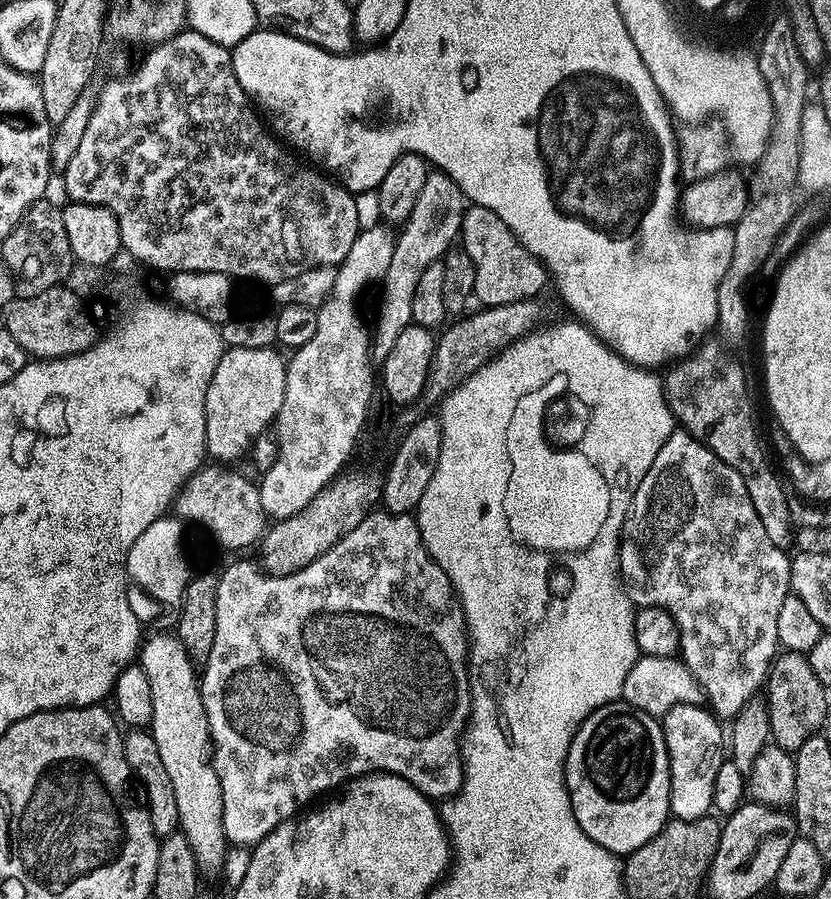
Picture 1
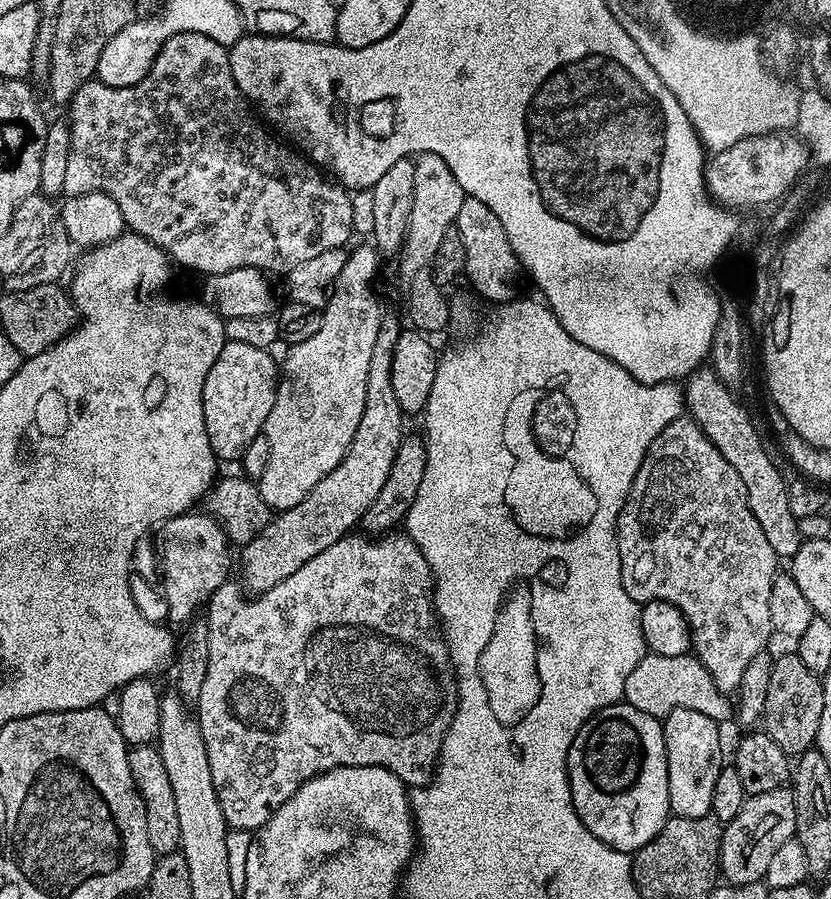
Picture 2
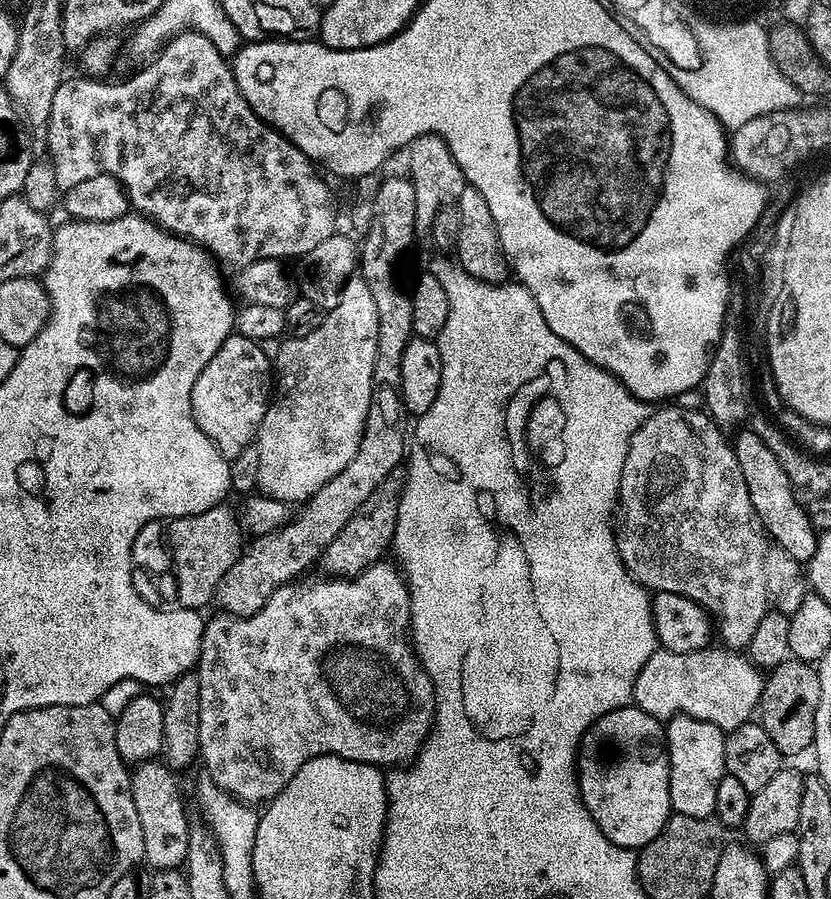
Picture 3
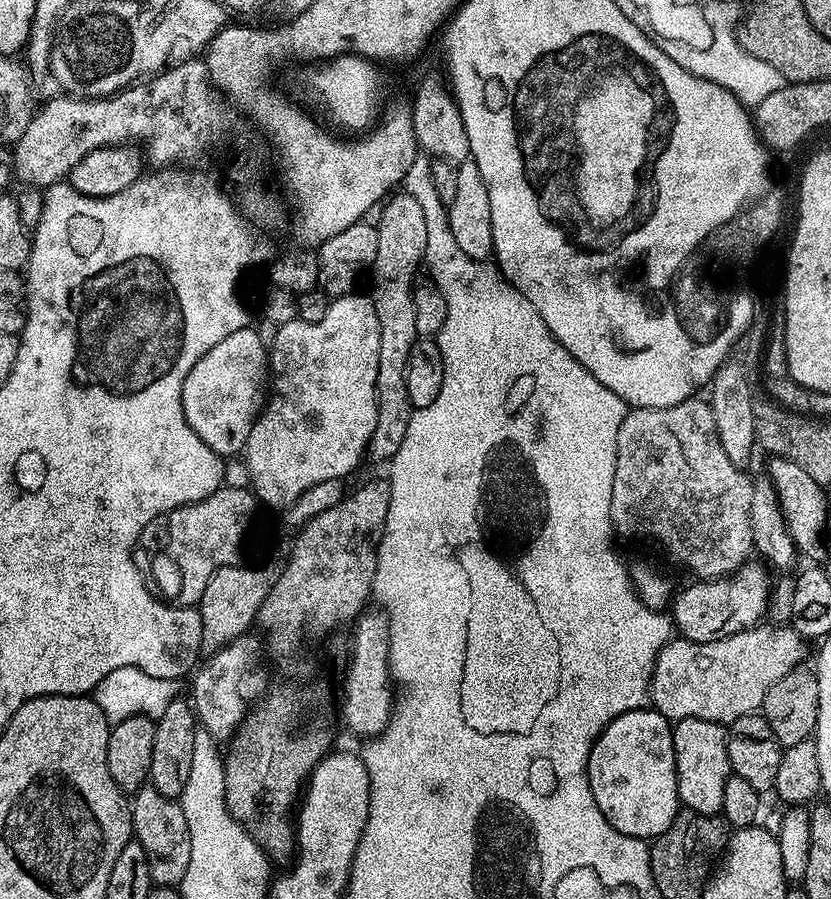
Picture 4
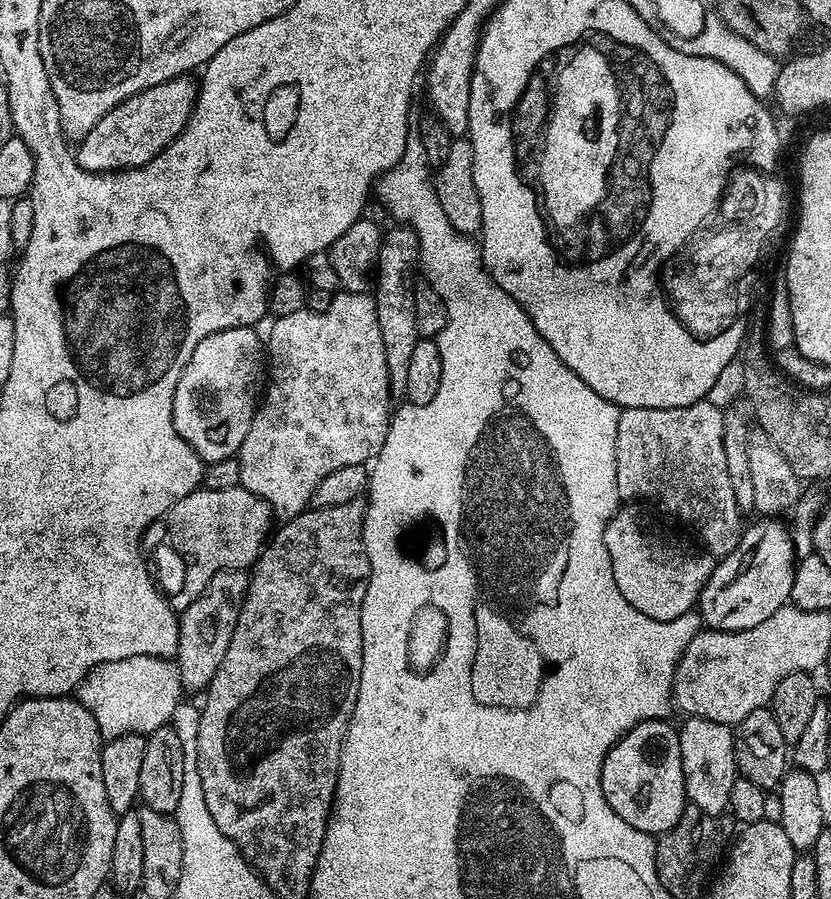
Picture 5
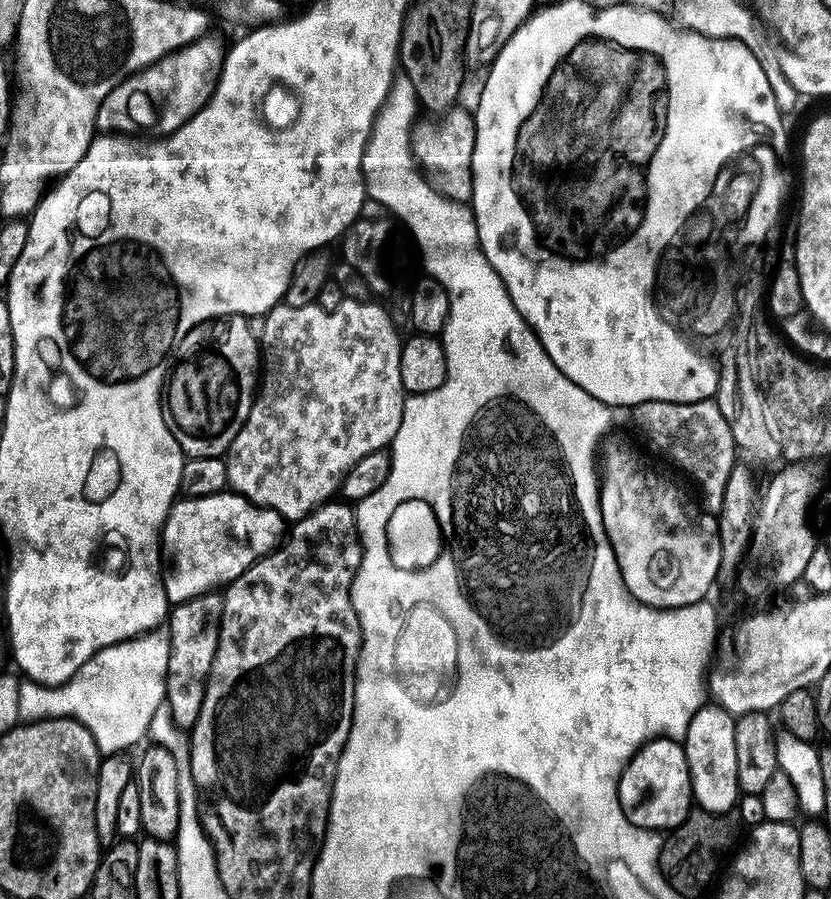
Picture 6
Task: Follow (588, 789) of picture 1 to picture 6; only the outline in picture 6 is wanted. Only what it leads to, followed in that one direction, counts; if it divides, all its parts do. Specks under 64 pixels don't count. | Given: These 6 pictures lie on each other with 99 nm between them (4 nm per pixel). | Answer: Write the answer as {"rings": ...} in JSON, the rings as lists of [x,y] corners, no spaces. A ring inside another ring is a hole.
{"rings":[[[657,738],[642,745],[620,776],[619,798],[626,818],[630,818],[634,826],[653,830],[677,828],[694,808],[690,770],[683,743]]]}

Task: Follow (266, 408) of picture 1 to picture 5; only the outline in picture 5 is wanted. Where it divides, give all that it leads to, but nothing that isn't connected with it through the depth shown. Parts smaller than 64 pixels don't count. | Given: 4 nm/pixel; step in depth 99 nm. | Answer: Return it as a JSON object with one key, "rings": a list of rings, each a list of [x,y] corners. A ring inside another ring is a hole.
{"rings":[[[252,326],[227,328],[202,338],[202,342],[194,346],[194,354],[190,354],[190,362],[186,362],[182,378],[178,378],[172,407],[174,430],[178,430],[185,442],[208,464],[236,456],[246,438],[246,430],[250,430],[250,422],[254,418],[258,397],[262,392],[262,381],[266,376],[266,352],[262,347],[261,337],[260,340],[256,337],[256,331]]]}

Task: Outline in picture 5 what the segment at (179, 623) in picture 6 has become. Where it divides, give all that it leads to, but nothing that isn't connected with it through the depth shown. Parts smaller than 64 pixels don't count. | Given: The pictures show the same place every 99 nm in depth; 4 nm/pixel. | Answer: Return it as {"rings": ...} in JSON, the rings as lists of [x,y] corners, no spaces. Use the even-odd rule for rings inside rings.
{"rings":[[[244,570],[214,574],[214,578],[210,578],[207,590],[198,598],[194,598],[194,602],[190,602],[190,606],[186,606],[179,613],[180,633],[174,661],[180,671],[181,686],[185,693],[203,693],[214,674],[218,674],[218,666],[222,658],[226,658],[226,650],[230,647],[230,638],[234,638],[234,626],[240,613],[237,597],[232,597],[228,592],[247,592],[249,579],[249,573]]]}

